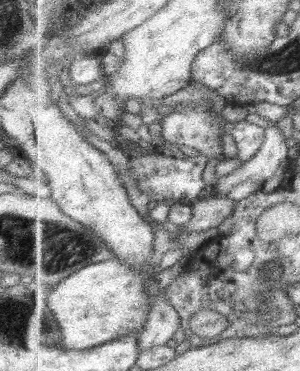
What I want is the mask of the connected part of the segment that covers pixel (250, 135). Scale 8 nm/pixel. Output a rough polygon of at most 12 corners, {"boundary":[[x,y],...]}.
{"boundary":[[246,120],[228,122],[242,163],[254,160],[267,129]]}

